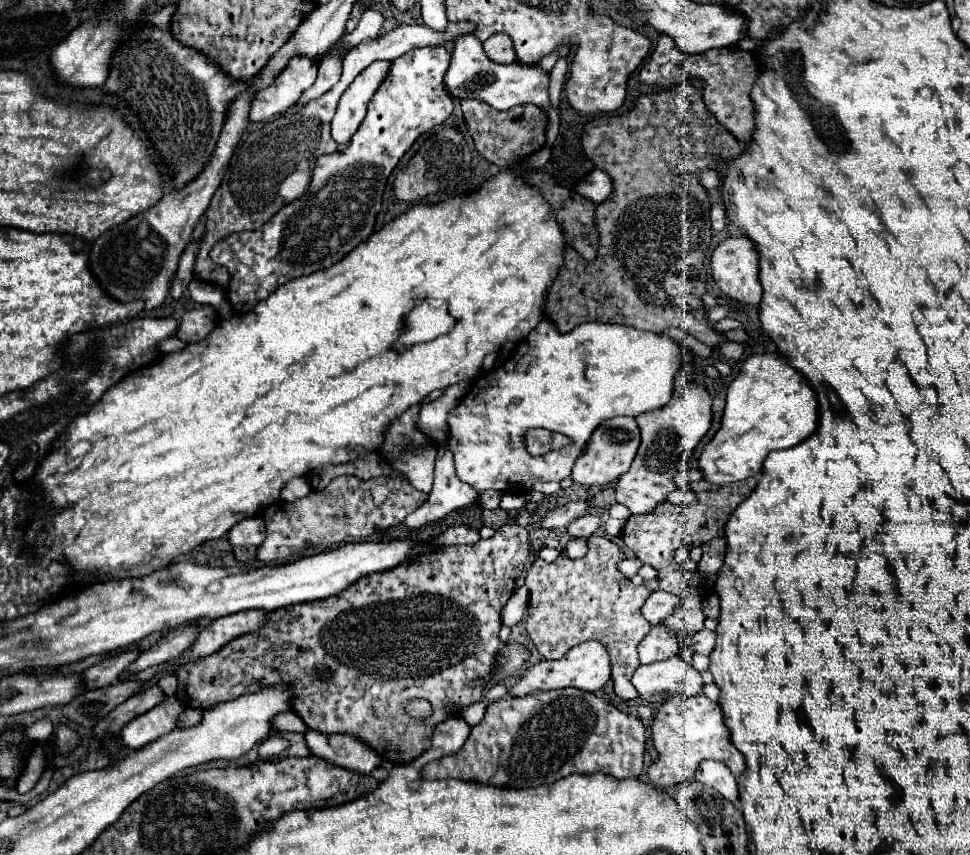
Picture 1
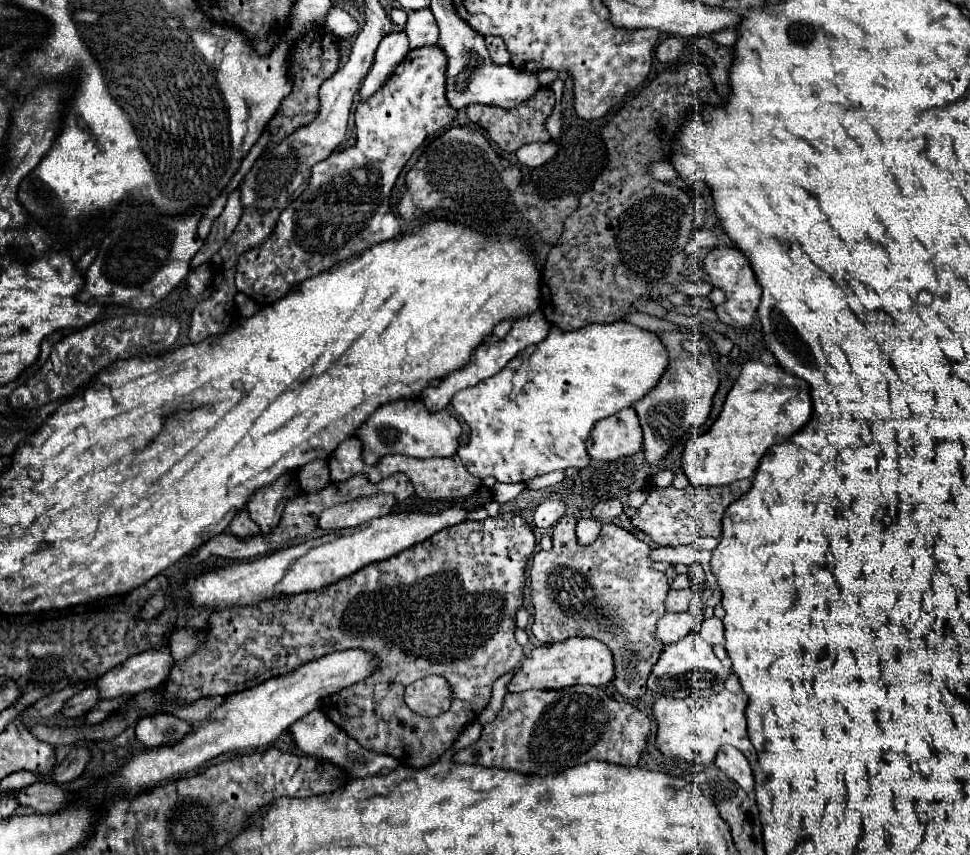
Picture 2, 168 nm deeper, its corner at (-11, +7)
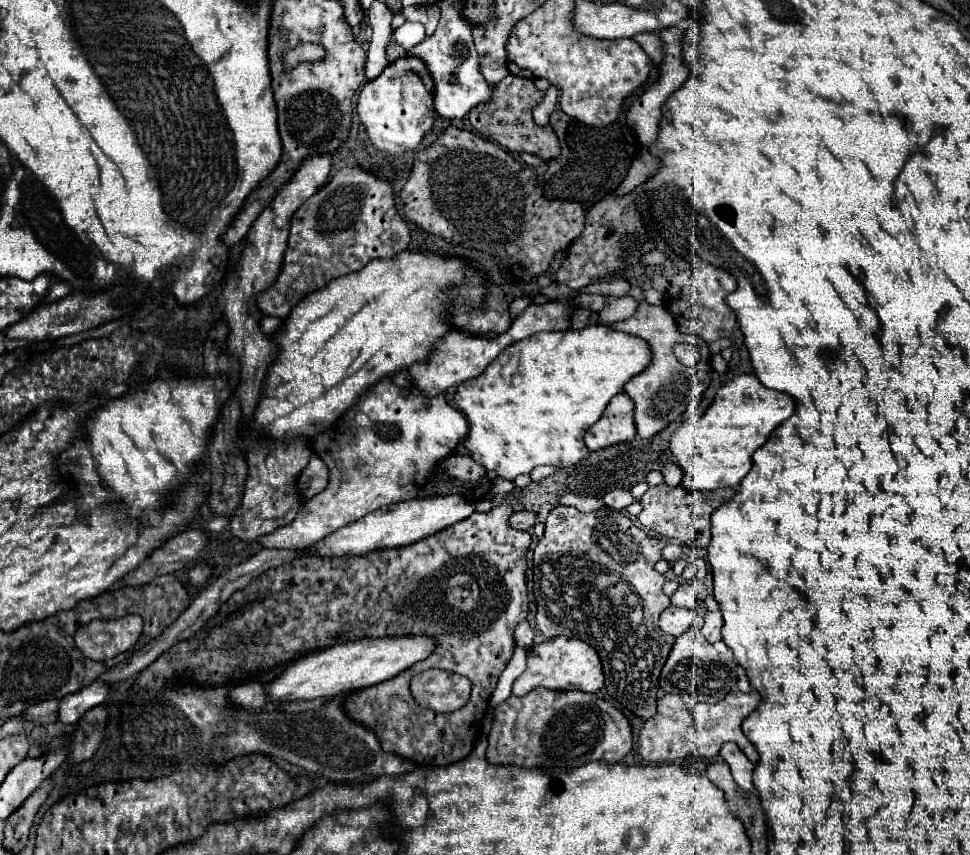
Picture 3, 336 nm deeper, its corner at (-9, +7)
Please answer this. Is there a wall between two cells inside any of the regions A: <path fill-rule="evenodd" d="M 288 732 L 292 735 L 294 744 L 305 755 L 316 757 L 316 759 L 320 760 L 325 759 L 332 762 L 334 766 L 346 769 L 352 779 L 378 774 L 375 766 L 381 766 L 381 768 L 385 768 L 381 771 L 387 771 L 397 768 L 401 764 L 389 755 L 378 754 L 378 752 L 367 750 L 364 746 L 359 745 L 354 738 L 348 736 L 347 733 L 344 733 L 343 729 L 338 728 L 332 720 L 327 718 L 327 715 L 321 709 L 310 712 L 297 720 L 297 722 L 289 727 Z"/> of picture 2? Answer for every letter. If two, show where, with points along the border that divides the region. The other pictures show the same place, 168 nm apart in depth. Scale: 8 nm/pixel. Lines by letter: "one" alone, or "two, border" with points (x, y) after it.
A: one

